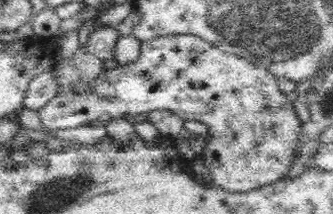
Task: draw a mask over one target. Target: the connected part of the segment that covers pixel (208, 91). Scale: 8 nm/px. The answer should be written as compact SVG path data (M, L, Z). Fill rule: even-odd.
M171 34L141 41L140 52L134 63L100 72L85 92L80 92L78 88L68 88L63 94L54 97L48 105L38 110L42 126L50 130L74 129L84 125L107 127L112 121L126 119L128 115L134 117L158 110L170 110L184 121L198 121L208 128L210 138L205 139L206 145L200 157L203 157L212 181L220 189L228 193L248 193L272 184L288 174L292 159L296 155L296 145L303 123L294 111L294 103L288 100L288 96L276 84L274 76L264 70L262 65L258 66L238 55L222 51L212 42L193 34ZM122 79L130 83L124 85L124 89L132 87L132 83L134 87L142 89L126 93L122 91Z

